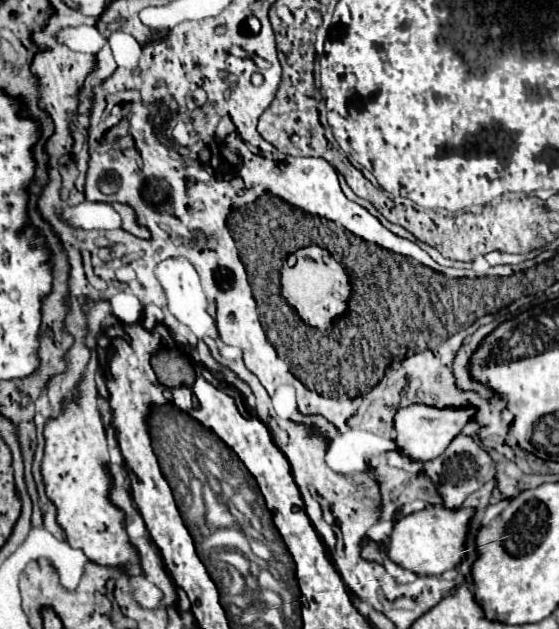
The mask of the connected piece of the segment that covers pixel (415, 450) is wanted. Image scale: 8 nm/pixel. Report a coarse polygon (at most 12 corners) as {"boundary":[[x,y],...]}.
{"boundary":[[410,405],[396,413],[396,451],[430,461],[474,409]]}

